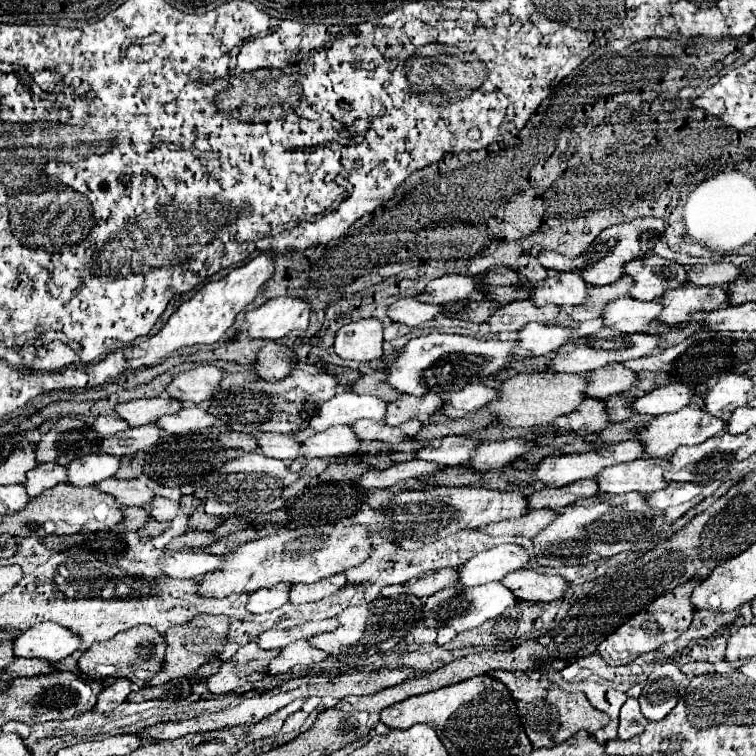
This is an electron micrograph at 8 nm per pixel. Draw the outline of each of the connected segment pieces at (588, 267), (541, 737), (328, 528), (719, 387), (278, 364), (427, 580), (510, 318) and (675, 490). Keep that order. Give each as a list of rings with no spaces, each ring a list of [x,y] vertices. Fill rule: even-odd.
[[[636,218],[636,220],[614,224],[614,226],[606,228],[576,258],[566,258],[566,256],[562,256],[558,252],[544,250],[544,252],[538,254],[538,264],[544,266],[546,270],[558,270],[558,272],[576,272],[578,270],[580,276],[584,276],[584,282],[588,282],[592,286],[612,284],[612,282],[616,282],[622,276],[624,264],[630,262],[630,260],[648,256],[650,250],[654,248],[654,244],[662,238],[662,234],[664,234],[664,222],[660,218]]]
[[[494,670],[488,674],[492,678],[498,678],[510,690],[512,698],[516,700],[524,730],[534,748],[552,748],[552,746],[568,740],[570,736],[574,736],[578,730],[586,730],[586,732],[594,734],[596,730],[604,728],[610,720],[610,716],[596,710],[582,692],[572,694],[572,692],[562,690],[558,684],[554,684],[550,680],[532,680],[526,674],[518,676],[514,672],[504,672],[504,670]]]
[[[326,524],[302,526],[294,530],[278,530],[272,536],[246,542],[224,556],[224,564],[198,582],[200,596],[224,598],[230,594],[250,594],[260,588],[270,588],[278,582],[312,584],[338,572],[346,572],[366,560],[370,534],[362,526]]]
[[[726,374],[722,376],[714,388],[710,388],[704,396],[704,412],[712,416],[726,418],[732,408],[744,406],[750,398],[748,392],[752,390],[752,378],[744,374]]]
[[[266,342],[256,352],[254,370],[264,380],[282,380],[294,368],[294,352],[276,342]]]
[[[444,568],[444,570],[434,570],[434,572],[426,572],[420,574],[400,586],[386,586],[380,596],[394,596],[394,594],[410,594],[410,596],[418,596],[418,598],[426,598],[432,596],[434,592],[438,592],[440,588],[452,586],[458,582],[458,572],[452,568]]]
[[[530,300],[510,302],[498,306],[498,310],[488,320],[488,326],[494,334],[510,334],[526,326],[528,322],[546,322],[550,324],[558,316],[556,306],[534,306]]]
[[[670,482],[660,492],[648,494],[648,506],[656,508],[656,510],[666,510],[668,506],[676,506],[676,504],[688,502],[690,498],[694,498],[696,494],[700,494],[700,490],[702,490],[702,486],[698,486],[698,484]]]

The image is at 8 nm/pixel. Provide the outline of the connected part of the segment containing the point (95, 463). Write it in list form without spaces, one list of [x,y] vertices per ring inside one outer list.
[[[88,454],[72,460],[68,466],[68,484],[72,486],[94,486],[104,478],[110,478],[120,468],[118,456]]]

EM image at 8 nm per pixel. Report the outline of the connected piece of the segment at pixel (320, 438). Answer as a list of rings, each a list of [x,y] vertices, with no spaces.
[[[332,426],[324,432],[316,432],[300,446],[300,456],[292,460],[290,470],[312,458],[336,458],[360,452],[360,440],[350,426]]]

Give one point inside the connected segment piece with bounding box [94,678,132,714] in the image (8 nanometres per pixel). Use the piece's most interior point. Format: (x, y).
(110, 697)

